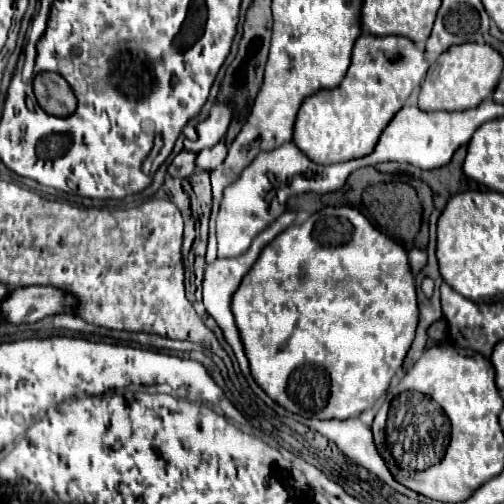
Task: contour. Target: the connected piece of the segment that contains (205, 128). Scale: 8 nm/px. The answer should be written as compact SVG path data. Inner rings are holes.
M214 103L208 117L202 119L198 125L196 125L196 133L198 133L198 139L196 141L186 141L184 143L184 149L186 151L194 151L194 153L200 153L202 149L208 149L212 147L216 141L220 141L224 135L226 135L226 129L232 121L232 115L234 115L234 105L230 103Z

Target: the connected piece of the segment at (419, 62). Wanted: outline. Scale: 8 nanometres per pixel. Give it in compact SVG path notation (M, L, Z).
M360 35L340 87L314 93L304 101L294 125L294 143L316 163L342 163L372 153L380 133L402 109L428 71L424 51L400 35Z

